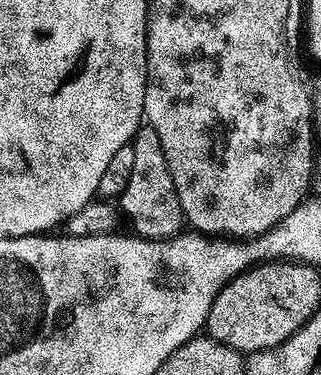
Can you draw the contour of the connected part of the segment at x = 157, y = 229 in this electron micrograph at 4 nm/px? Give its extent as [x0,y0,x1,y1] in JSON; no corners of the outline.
[118,126,186,240]

